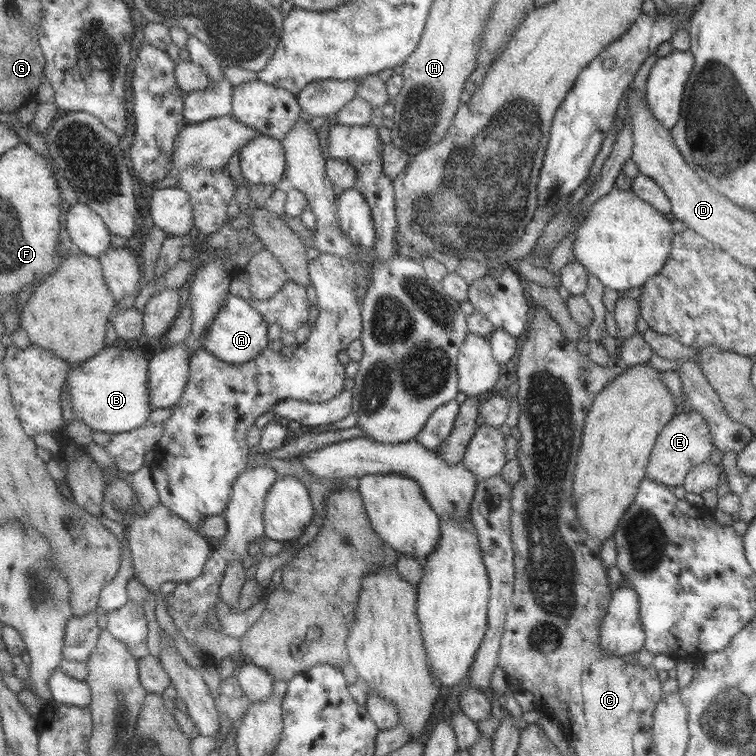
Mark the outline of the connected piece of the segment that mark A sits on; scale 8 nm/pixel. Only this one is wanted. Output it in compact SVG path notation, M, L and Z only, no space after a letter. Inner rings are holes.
M231 293L221 307L216 322L213 322L212 328L209 328L208 334L202 339L203 348L228 363L250 363L269 348L269 325L253 304Z

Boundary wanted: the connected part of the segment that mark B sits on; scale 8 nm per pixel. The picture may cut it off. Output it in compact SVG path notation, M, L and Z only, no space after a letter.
M117 343L84 363L74 365L64 385L73 414L92 431L113 435L142 427L155 411L150 402L149 363L143 347Z

